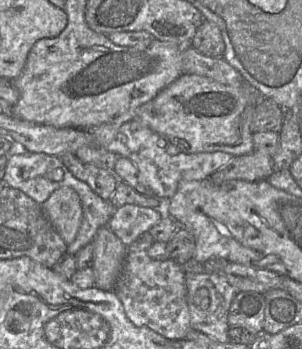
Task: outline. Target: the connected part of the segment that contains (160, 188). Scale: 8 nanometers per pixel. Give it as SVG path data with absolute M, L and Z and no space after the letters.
M136 119L121 125L103 124L92 128L89 132L100 148L131 160L138 169L139 180L161 201L170 199L182 181L207 179L232 158L230 154L221 151L192 154L177 152L171 155L169 147L173 146L170 142Z

